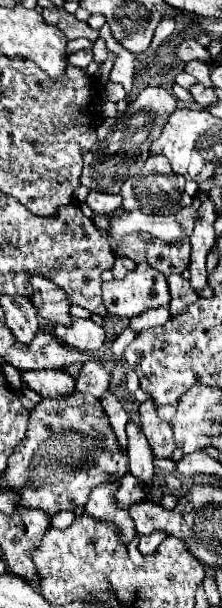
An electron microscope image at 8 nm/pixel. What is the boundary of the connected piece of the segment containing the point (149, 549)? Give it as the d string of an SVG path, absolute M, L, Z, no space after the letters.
M153 532L149 536L139 536L139 552L143 556L151 556L153 552L157 552L157 546L165 540L167 536L163 532Z

